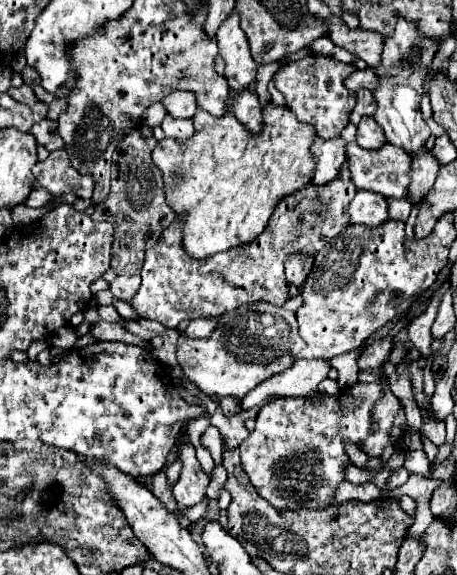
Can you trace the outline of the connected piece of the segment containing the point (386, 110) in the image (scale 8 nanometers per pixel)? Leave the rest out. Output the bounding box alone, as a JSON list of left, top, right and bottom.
[372,17,440,153]

